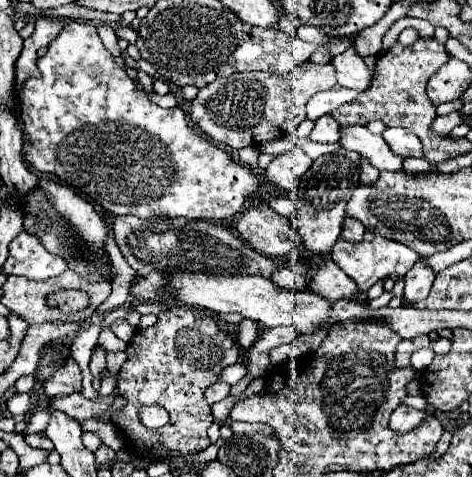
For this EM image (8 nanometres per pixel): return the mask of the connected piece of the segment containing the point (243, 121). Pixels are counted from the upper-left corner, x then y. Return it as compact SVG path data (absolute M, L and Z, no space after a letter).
M306 63L286 75L272 75L260 71L234 73L224 79L216 79L208 87L200 89L190 107L190 121L206 133L214 143L226 145L232 151L242 147L256 147L264 141L272 141L288 133L288 127L298 127L306 119L308 99L324 89L336 85L336 71L332 63L316 65Z

